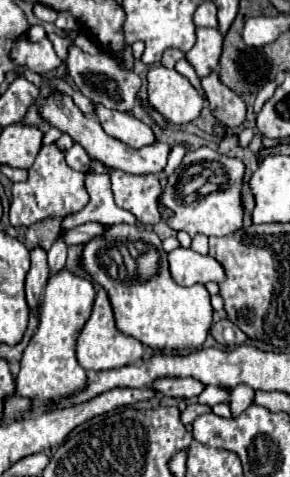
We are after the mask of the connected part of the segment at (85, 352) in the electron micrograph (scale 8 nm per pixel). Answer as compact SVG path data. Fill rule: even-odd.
M104 288L96 290L96 300L94 300L94 308L92 314L86 322L86 326L82 328L80 336L78 336L78 348L76 348L76 356L78 362L84 370L112 370L112 368L120 368L126 364L134 364L136 360L140 360L144 354L144 346L140 340L124 336L122 332L118 332L118 328L114 326L114 316L112 316L112 306L108 300L108 294Z

